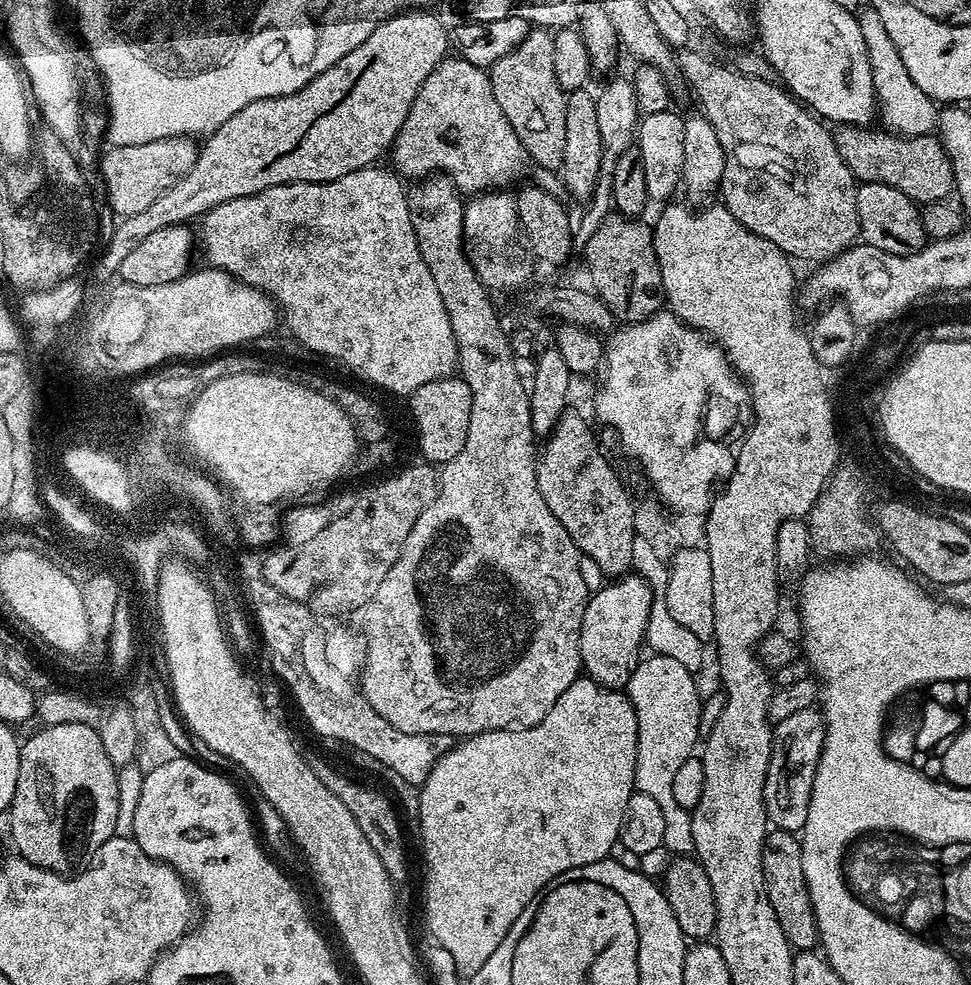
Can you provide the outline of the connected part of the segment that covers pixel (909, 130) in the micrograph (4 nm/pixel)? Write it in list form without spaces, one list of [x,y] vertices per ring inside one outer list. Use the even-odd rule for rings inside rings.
[[[870,6],[865,7],[858,19],[862,38],[866,42],[866,54],[870,58],[878,116],[881,121],[884,119],[883,127],[903,137],[929,135],[937,127],[937,101],[931,100],[929,96],[922,94],[922,90],[918,90],[918,86],[914,86],[914,78],[906,74],[902,58],[898,58],[898,49],[890,39],[890,34],[886,34],[886,26],[882,26],[882,18],[878,18],[876,11]]]

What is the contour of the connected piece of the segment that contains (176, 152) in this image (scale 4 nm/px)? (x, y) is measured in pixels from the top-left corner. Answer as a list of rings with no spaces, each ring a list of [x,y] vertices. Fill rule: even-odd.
[[[171,136],[162,138],[154,142],[142,142],[134,146],[112,146],[100,157],[99,173],[104,176],[106,190],[108,191],[108,205],[113,213],[117,212],[117,217],[123,218],[130,214],[139,214],[146,210],[154,198],[158,198],[163,192],[172,188],[181,178],[194,166],[198,144],[190,136]]]

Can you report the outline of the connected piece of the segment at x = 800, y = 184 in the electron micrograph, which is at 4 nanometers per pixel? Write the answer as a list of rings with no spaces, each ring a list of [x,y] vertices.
[[[684,50],[679,53],[678,71],[680,70],[681,74],[692,83],[693,90],[700,95],[700,104],[704,107],[702,115],[709,120],[710,125],[717,131],[718,141],[721,142],[722,150],[725,152],[725,170],[721,176],[718,192],[720,196],[724,195],[722,203],[725,208],[730,210],[730,214],[734,214],[734,218],[738,218],[738,222],[742,222],[742,226],[746,226],[754,234],[774,242],[774,246],[781,248],[785,256],[795,258],[797,261],[800,259],[827,262],[855,245],[861,237],[857,212],[858,184],[835,146],[833,133],[829,129],[824,129],[823,126],[825,127],[825,125],[779,83],[771,84],[770,82],[762,82],[758,78],[750,78],[735,67],[723,68],[722,65],[707,60],[700,52],[688,51]]]

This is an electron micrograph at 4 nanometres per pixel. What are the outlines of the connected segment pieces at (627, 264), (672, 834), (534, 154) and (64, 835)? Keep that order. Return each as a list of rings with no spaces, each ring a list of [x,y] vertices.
[[[621,214],[608,215],[598,230],[595,231],[594,236],[590,238],[588,244],[583,245],[582,248],[585,258],[588,259],[588,276],[592,279],[593,285],[591,284],[591,287],[596,295],[608,296],[610,300],[616,300],[616,302],[618,302],[618,296],[630,296],[630,300],[628,300],[630,324],[637,324],[646,318],[650,318],[655,312],[661,311],[662,305],[665,303],[664,296],[640,296],[642,290],[648,290],[650,286],[662,282],[660,259],[652,245],[654,232],[649,225],[647,228],[642,221],[644,220]]]
[[[648,654],[637,664],[634,674],[628,679],[626,695],[634,706],[638,718],[638,746],[636,747],[636,788],[654,798],[662,808],[665,818],[665,838],[663,847],[672,851],[672,854],[695,853],[694,834],[692,833],[692,818],[689,809],[678,806],[674,802],[674,774],[682,766],[682,762],[693,759],[698,741],[701,739],[699,730],[699,716],[702,707],[702,695],[696,689],[697,677],[682,662],[675,658],[666,658]]]
[[[536,26],[525,40],[512,52],[497,61],[490,68],[492,77],[492,89],[494,98],[498,98],[498,106],[502,106],[502,114],[510,122],[510,126],[518,134],[518,138],[524,142],[525,153],[536,164],[541,164],[544,168],[559,169],[564,163],[566,154],[566,102],[568,97],[558,86],[558,78],[554,78],[554,42],[553,33],[543,27]]]
[[[50,724],[40,730],[41,732],[34,733],[28,741],[25,739],[20,745],[18,786],[14,790],[7,819],[9,818],[8,824],[12,827],[15,851],[23,860],[51,872],[68,874],[79,869],[87,856],[88,859],[95,857],[96,851],[110,837],[116,835],[115,823],[118,822],[119,808],[118,768],[110,762],[102,746],[100,733],[91,724]]]

